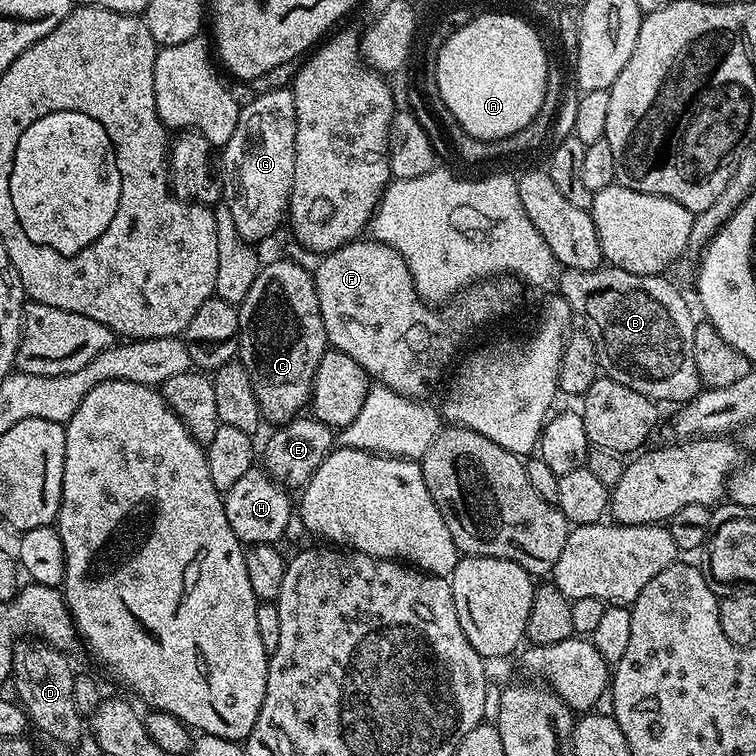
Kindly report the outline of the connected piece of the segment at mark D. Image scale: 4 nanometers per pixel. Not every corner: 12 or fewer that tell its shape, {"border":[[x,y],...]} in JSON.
{"border":[[43,640],[12,649],[11,687],[28,719],[76,744],[69,657]]}

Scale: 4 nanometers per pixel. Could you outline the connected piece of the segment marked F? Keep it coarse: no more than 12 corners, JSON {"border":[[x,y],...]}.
{"border":[[371,238],[314,268],[329,345],[427,397],[460,343],[519,302],[485,278],[439,307]]}

